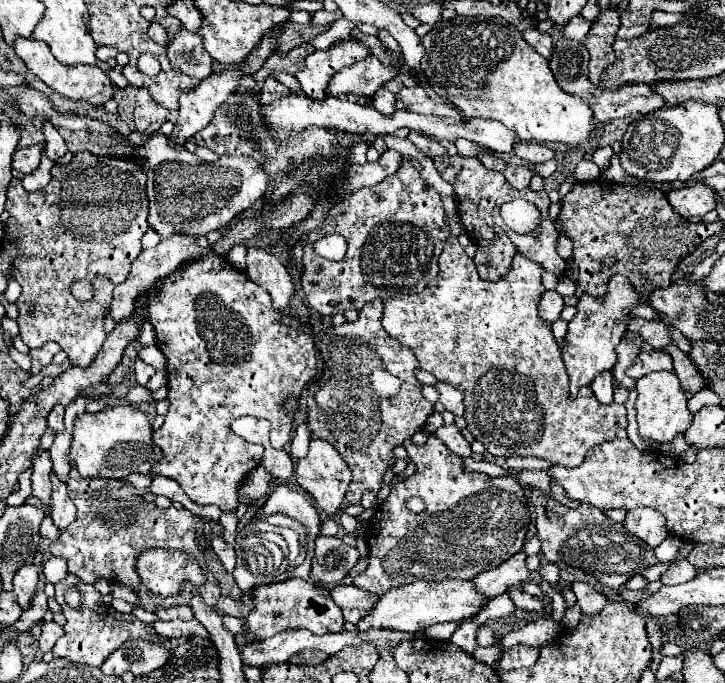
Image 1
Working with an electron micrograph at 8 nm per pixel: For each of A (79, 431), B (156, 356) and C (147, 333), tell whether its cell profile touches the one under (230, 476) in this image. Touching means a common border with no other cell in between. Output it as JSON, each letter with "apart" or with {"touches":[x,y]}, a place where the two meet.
{"A":{"touches":[158,448]},"B":{"touches":[164,356]},"C":{"touches":[154,330]}}

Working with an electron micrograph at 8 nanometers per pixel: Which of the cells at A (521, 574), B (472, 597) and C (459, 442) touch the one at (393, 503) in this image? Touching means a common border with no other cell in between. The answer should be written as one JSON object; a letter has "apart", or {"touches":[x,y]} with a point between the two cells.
{"A":{"touches":[497,566]},"B":{"touches":[425,580]},"C":{"touches":[447,446]}}

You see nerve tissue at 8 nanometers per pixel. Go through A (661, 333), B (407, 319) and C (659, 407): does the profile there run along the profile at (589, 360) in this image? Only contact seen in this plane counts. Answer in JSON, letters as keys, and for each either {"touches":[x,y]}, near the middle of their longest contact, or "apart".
{"A":{"touches":[627,323]},"B":{"touches":[568,377]},"C":"apart"}

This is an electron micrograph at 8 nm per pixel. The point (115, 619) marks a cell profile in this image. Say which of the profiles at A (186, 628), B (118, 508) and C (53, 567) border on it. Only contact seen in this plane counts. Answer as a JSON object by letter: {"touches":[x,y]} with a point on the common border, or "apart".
{"A":{"touches":[157,633]},"B":{"touches":[74,574]},"C":{"touches":[62,579]}}

